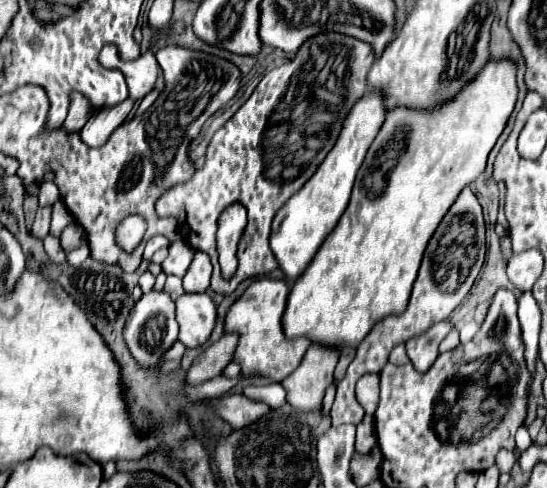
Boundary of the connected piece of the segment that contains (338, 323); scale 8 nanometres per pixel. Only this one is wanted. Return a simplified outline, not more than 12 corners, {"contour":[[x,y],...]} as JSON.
{"contour":[[488,59],[394,107],[292,285],[286,337],[358,347],[514,111]]}

